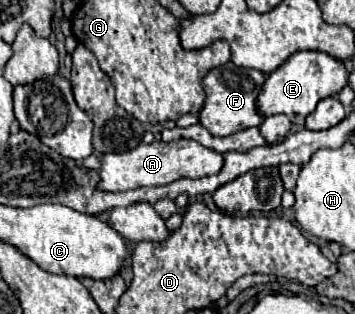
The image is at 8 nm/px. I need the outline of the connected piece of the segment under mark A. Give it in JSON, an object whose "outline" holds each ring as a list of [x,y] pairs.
{"outline":[[[154,140],[152,144],[140,142],[134,150],[100,156],[100,182],[96,188],[102,192],[126,192],[142,186],[164,186],[178,178],[202,178],[218,174],[222,162],[222,154],[204,148],[196,140],[176,140],[168,144],[162,140]]]}

